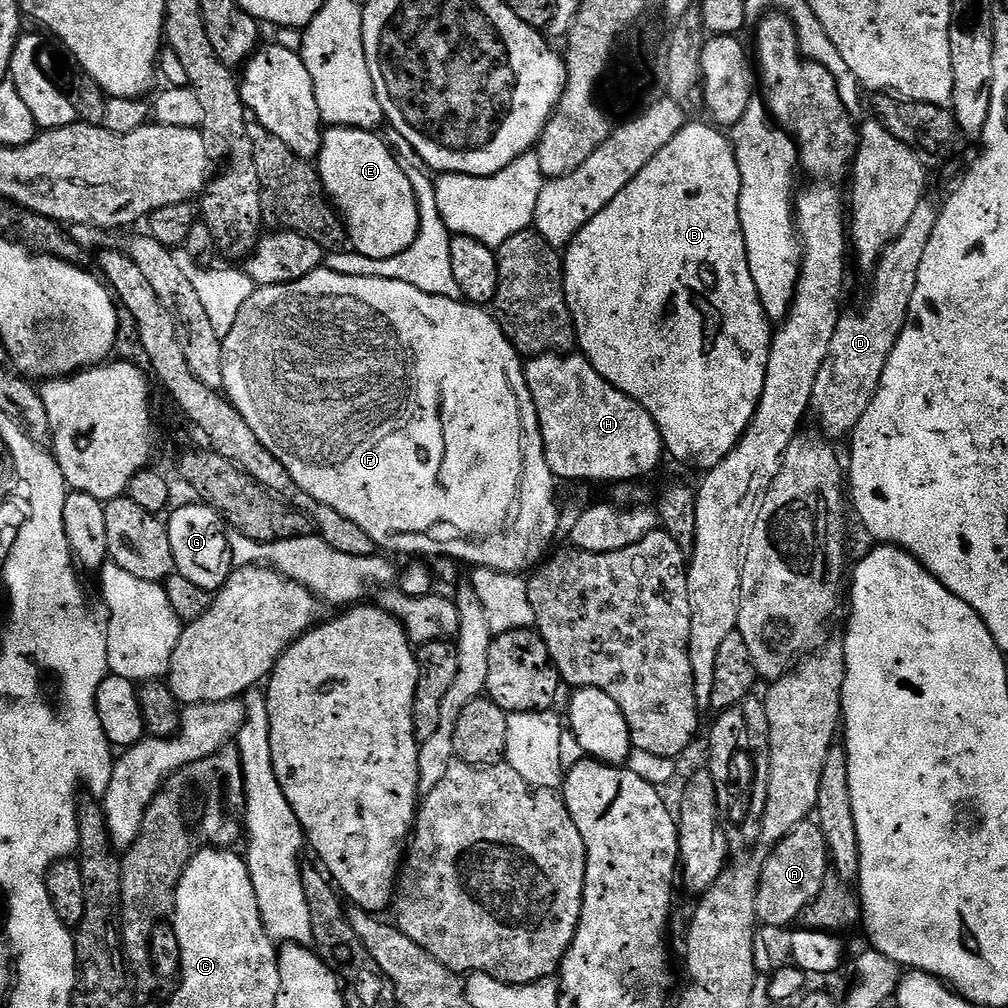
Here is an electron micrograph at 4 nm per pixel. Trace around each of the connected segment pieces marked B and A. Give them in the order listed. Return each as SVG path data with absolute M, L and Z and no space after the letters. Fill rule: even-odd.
M690 122L578 234L572 239L562 256L564 265L564 293L572 321L576 327L576 342L579 351L587 357L590 366L606 378L622 394L634 398L654 418L661 436L664 437L664 447L669 457L673 456L680 464L689 464L692 468L707 470L718 466L734 450L734 446L742 438L744 431L756 413L758 402L762 398L762 386L766 382L766 365L770 358L770 346L774 335L773 325L770 323L764 307L760 301L758 290L754 286L754 278L750 278L750 266L746 258L746 242L740 225L740 175L738 162L732 149L731 139L719 127L711 123L696 124Z
M805 822L790 830L782 842L771 849L763 857L760 865L760 881L756 895L756 919L768 928L784 928L787 924L795 925L799 921L802 910L810 906L818 898L818 890L822 890L822 882L830 875L830 861L828 858L828 843L822 834L819 823Z

